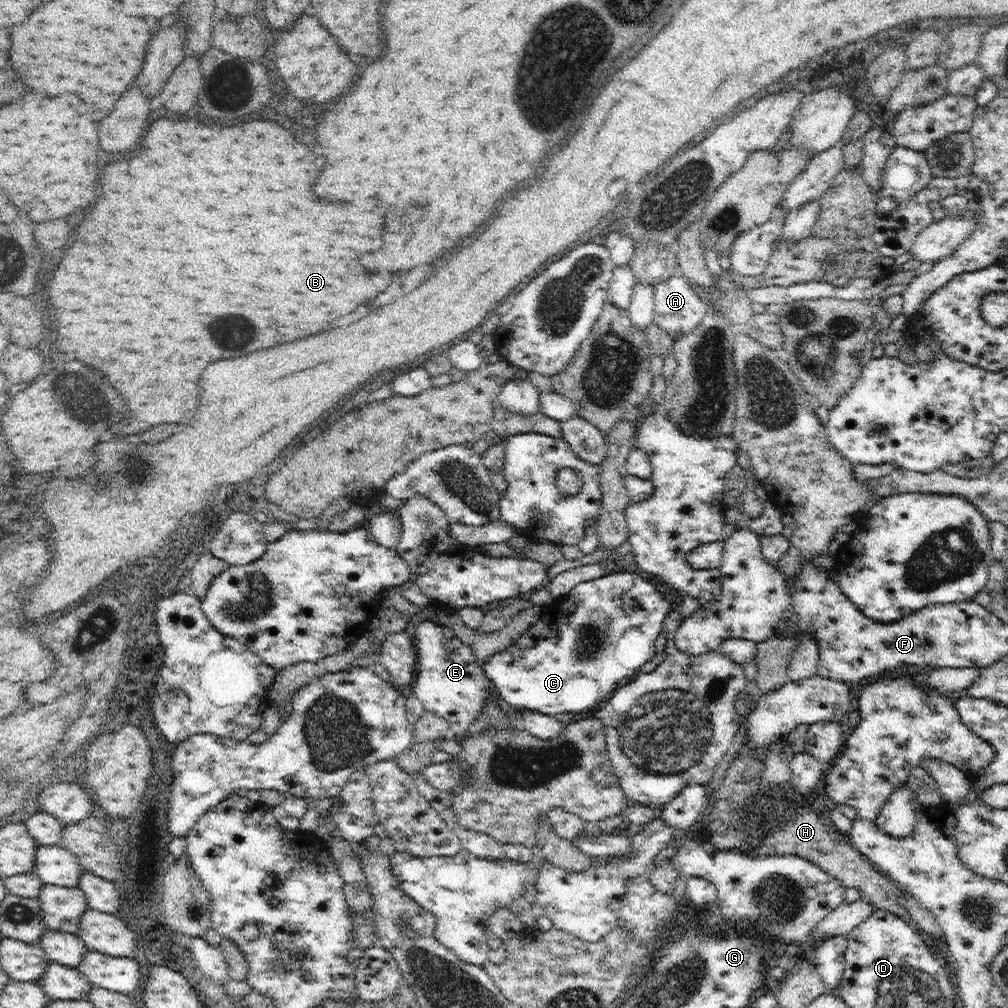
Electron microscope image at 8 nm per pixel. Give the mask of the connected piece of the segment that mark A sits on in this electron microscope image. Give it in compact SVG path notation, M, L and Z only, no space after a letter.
M678 272L655 286L654 302L653 322L675 340L694 330L707 313L704 301Z

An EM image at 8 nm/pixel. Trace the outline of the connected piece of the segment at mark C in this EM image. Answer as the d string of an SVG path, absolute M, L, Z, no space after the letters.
M610 571L602 576L602 578L595 578L591 581L577 584L570 592L554 598L550 604L545 605L542 610L543 620L538 620L537 624L530 626L509 648L494 654L484 662L483 669L485 675L491 680L492 689L502 697L502 700L504 699L508 704L517 708L529 708L544 714L560 714L560 712L586 714L588 710L599 708L618 687L624 686L634 679L642 666L657 654L654 642L656 642L658 634L662 632L664 619L672 608L673 606L670 604L670 601L662 596L662 593L656 589L655 585L652 585L652 583L641 576L640 572Z

